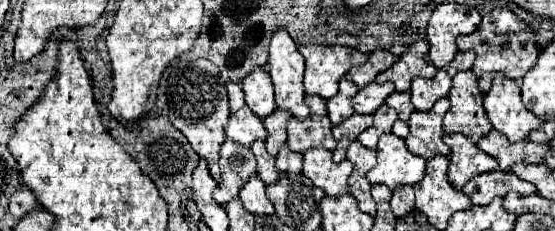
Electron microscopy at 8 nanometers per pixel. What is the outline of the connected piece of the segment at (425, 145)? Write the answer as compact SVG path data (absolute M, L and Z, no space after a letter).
M439 99L431 111L413 111L409 117L409 135L405 139L407 149L413 155L431 159L435 155L449 155L449 147L443 143L443 117L449 109L449 99Z

